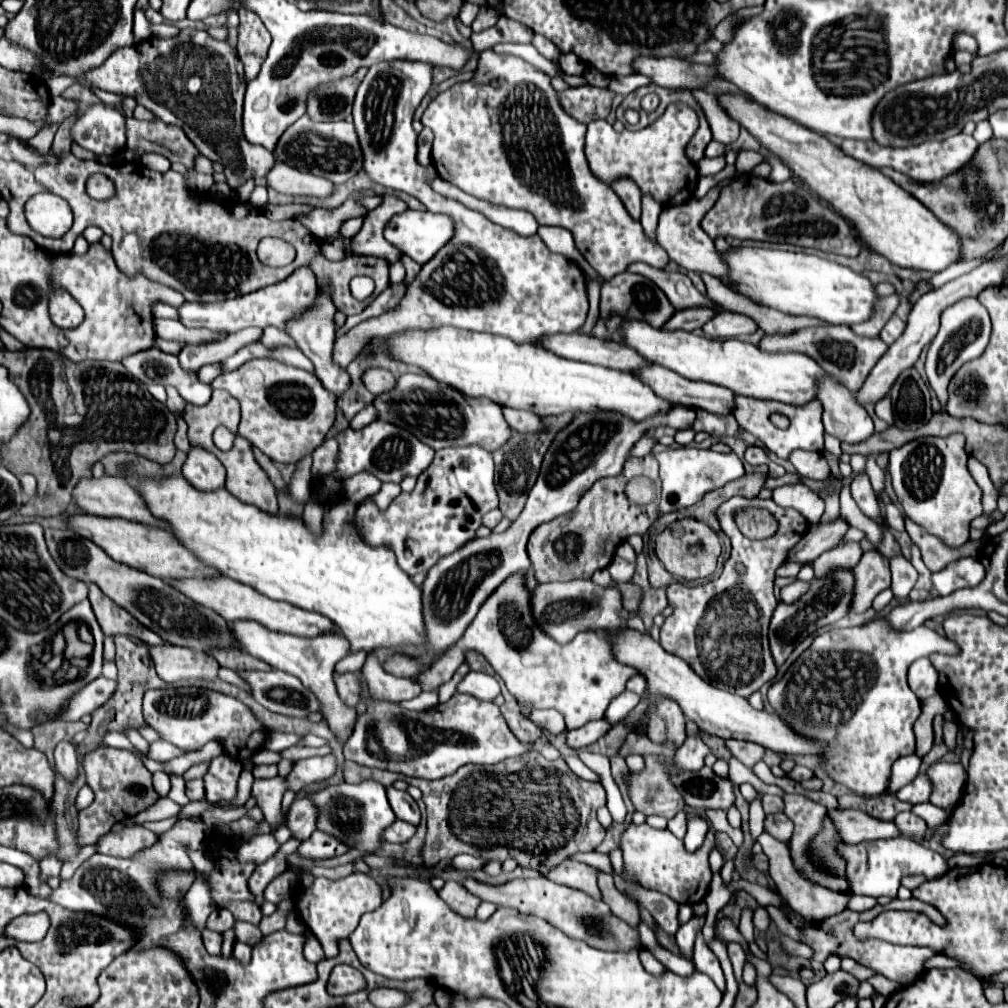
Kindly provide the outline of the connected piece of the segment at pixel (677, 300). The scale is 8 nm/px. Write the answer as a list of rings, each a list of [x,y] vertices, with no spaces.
[[[635,262],[633,266],[629,266],[629,272],[641,274],[649,280],[653,280],[669,298],[669,302],[673,304],[675,310],[683,310],[683,308],[691,308],[691,306],[715,306],[707,296],[699,294],[695,290],[695,286],[691,284],[691,280],[685,274],[669,274],[665,270],[653,268],[645,262]]]

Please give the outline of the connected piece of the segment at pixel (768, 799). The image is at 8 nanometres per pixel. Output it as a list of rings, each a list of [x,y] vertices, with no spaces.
[[[765,794],[765,796],[763,796],[763,808],[765,808],[765,812],[767,812],[767,814],[775,814],[783,812],[784,803],[782,798],[779,796],[771,796],[771,794]]]

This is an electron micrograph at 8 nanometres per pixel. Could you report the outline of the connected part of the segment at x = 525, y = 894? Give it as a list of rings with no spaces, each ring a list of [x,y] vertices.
[[[543,876],[517,878],[517,880],[509,880],[505,884],[499,884],[499,886],[483,884],[483,882],[477,882],[473,878],[463,878],[461,884],[481,900],[493,902],[493,904],[503,906],[503,908],[513,908],[519,914],[533,914],[537,918],[545,918],[551,926],[559,928],[569,938],[585,940],[593,948],[627,952],[635,946],[641,946],[637,930],[631,928],[627,922],[619,920],[615,914],[611,914],[611,910],[605,902],[595,902],[591,896],[583,894],[581,890],[573,890],[573,888],[555,884]]]

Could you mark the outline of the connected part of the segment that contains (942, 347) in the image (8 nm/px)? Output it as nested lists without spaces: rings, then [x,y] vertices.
[[[973,296],[961,298],[961,302],[955,302],[953,306],[947,306],[941,312],[941,328],[929,346],[925,372],[927,372],[931,388],[937,392],[937,396],[941,400],[943,410],[945,410],[945,402],[947,402],[947,384],[949,384],[951,376],[957,372],[957,368],[963,362],[969,362],[983,354],[983,350],[989,342],[989,334],[991,334],[989,314],[985,312],[983,304]]]

